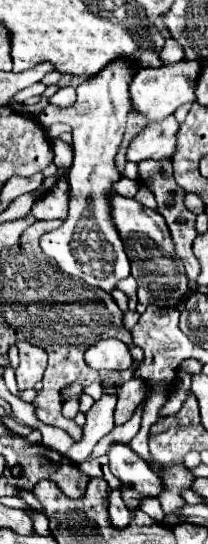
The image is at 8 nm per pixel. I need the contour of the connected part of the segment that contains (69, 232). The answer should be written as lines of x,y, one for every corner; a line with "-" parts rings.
115,60
113,64
109,64
109,68
103,68
103,72
99,76
95,76
93,80
85,80
79,88
77,88
77,102
73,108
67,108
65,112
57,112
55,108
45,108
43,114
39,116
39,120
45,122
67,122
73,126
73,150
75,150
75,158
73,158
73,166
69,170
69,214
65,218
65,222
57,228
51,230
47,234
41,236
41,250
53,258
59,268
75,278
81,278
85,284
101,288
105,292
113,292
117,288
117,282
127,278
129,272
129,258
125,254
123,242
119,238
119,232
113,224
111,218
111,206
109,206
109,198
113,194
113,184
121,178
117,166
115,166
115,156
119,152
121,140
123,140
123,132
125,132
125,124
127,124
127,116
131,112
131,98
129,98
129,82
133,80
133,64
129,64
129,60

